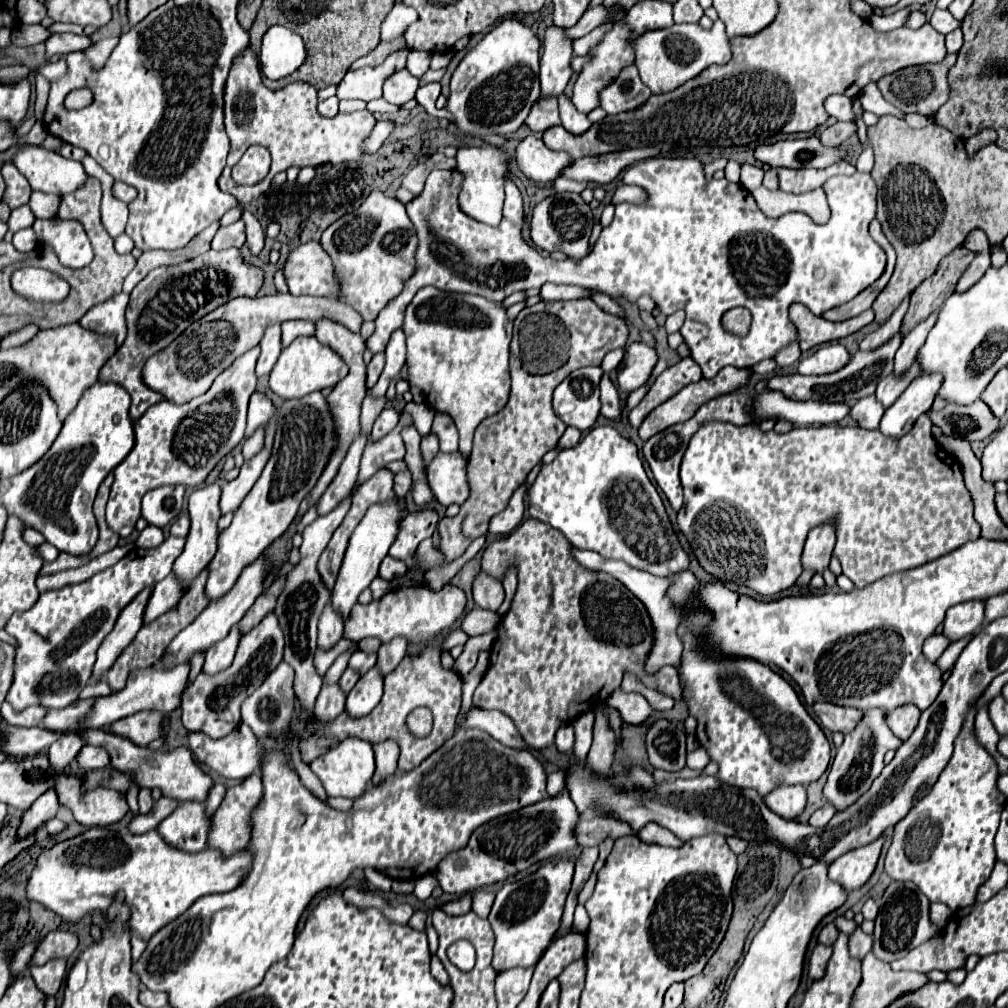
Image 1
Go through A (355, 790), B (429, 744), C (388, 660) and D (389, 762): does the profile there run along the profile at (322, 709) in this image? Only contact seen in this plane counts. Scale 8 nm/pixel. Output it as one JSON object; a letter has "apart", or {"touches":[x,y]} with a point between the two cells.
{"A":"apart","B":{"touches":[328,720]},"C":"apart","D":"apart"}

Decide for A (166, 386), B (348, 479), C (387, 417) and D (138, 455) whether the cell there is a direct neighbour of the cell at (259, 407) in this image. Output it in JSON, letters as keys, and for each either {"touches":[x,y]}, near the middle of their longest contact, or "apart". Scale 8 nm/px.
{"A":"apart","B":"apart","C":"apart","D":{"touches":[247,414]}}

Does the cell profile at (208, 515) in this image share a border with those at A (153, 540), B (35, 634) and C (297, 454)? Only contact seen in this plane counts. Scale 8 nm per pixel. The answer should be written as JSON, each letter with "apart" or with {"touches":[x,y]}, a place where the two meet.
{"A":"apart","B":{"touches":[179,554]},"C":{"touches":[216,550]}}

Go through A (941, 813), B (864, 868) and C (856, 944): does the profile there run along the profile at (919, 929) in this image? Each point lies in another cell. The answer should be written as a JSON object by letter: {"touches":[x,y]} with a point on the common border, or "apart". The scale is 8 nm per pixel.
{"A":{"touches":[916,885]},"B":"apart","C":{"touches":[872,942]}}

